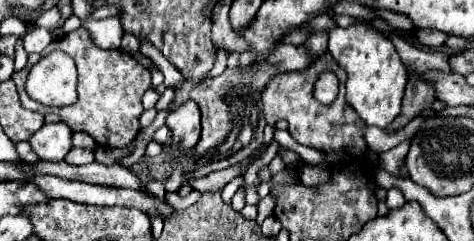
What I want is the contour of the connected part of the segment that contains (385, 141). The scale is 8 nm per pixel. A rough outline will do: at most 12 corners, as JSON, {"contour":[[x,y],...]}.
{"contour":[[424,118],[395,132],[367,126],[364,139],[383,153],[414,136]]}

